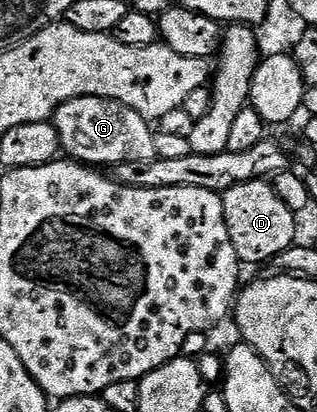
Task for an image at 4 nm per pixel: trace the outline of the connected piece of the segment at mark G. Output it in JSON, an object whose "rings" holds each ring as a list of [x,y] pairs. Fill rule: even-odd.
{"rings":[[[76,96],[57,108],[51,121],[59,134],[64,155],[86,166],[112,166],[119,162],[147,162],[157,159],[155,132],[131,106],[98,96]]]}

